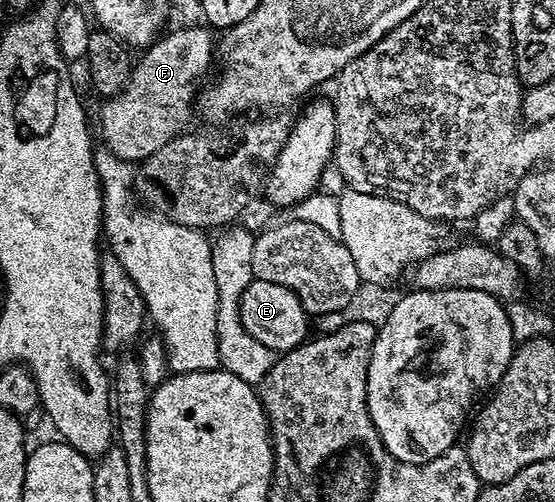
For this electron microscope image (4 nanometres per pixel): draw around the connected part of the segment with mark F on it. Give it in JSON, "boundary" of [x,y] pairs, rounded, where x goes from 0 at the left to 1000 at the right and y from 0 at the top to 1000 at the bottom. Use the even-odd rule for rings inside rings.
{"boundary":[[[373,54],[366,58],[315,58],[310,56],[306,62],[295,64],[276,88],[263,92],[258,116],[241,124],[236,155],[225,175],[213,185],[209,193],[195,193],[184,203],[186,211],[178,217],[178,257],[175,249],[175,265],[186,271],[184,287],[193,295],[204,309],[211,309],[216,321],[232,321],[238,325],[254,325],[268,309],[276,309],[283,301],[290,301],[290,293],[297,293],[297,285],[305,285],[315,273],[323,271],[324,265],[332,263],[339,255],[337,249],[344,241],[344,207],[353,207],[355,201],[355,179],[360,175],[359,159],[371,149],[380,137],[380,112],[389,112],[391,106],[391,82],[389,76],[380,76],[382,60]]]}

